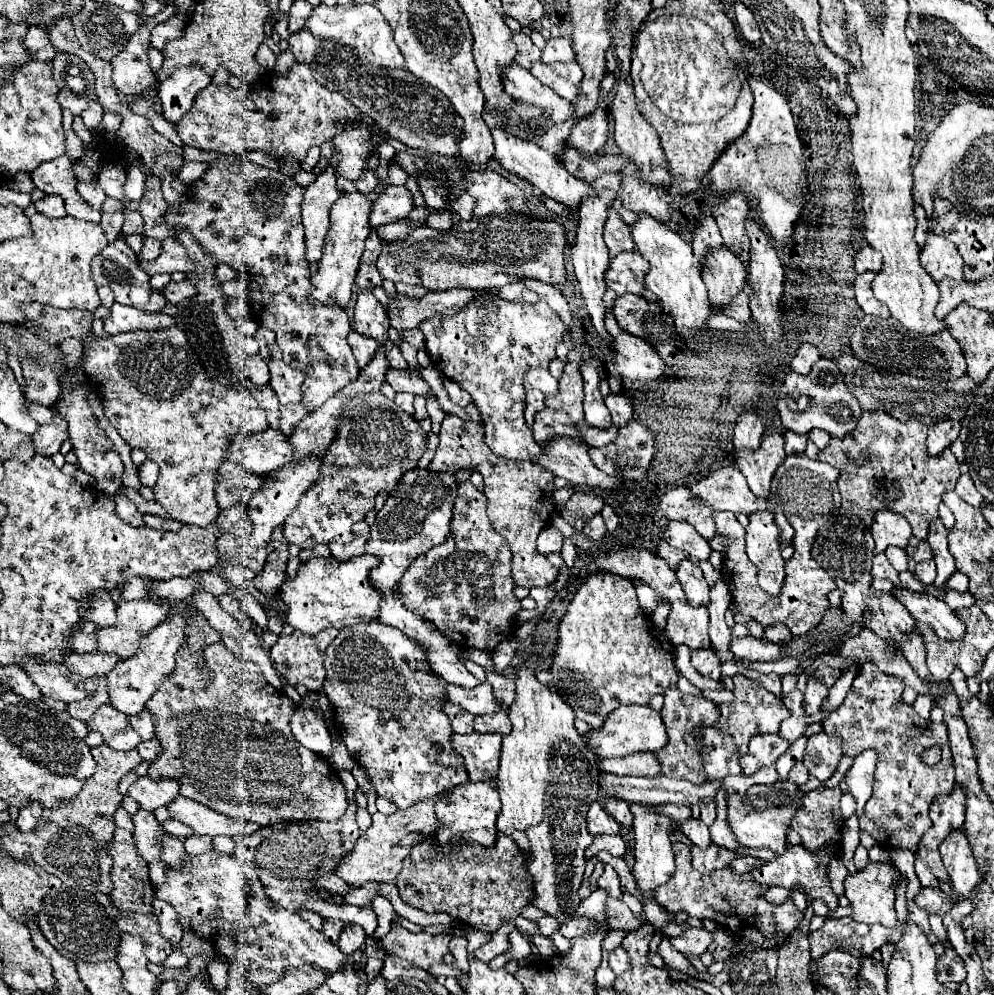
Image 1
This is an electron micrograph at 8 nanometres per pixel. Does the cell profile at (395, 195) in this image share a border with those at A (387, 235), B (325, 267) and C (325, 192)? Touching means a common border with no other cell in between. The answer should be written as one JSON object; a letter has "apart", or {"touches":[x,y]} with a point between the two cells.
{"A":{"touches":[391,222]},"B":{"touches":[368,216]},"C":"apart"}

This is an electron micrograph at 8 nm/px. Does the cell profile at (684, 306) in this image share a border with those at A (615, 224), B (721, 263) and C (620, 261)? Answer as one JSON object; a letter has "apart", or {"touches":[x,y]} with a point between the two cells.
{"A":{"touches":[632,236]},"B":{"touches":[704,284]},"C":{"touches":[648,264]}}

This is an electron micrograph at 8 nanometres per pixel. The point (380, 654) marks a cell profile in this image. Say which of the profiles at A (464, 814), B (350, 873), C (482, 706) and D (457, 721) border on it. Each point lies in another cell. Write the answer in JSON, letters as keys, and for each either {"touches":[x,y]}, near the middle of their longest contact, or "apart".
{"A":{"touches":[456,785]},"B":{"touches":[416,803]},"C":{"touches":[445,690]},"D":{"touches":[448,716]}}

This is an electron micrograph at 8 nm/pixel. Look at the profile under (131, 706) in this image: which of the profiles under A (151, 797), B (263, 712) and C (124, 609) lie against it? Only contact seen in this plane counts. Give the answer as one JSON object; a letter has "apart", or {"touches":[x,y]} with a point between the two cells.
{"A":"apart","B":{"touches":[166,677]},"C":{"touches":[143,638]}}

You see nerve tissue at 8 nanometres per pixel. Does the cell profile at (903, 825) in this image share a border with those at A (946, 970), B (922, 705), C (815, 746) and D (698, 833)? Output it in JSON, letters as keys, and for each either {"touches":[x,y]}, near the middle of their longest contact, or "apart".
{"A":"apart","B":{"touches":[918,713]},"C":{"touches":[837,737]},"D":"apart"}

